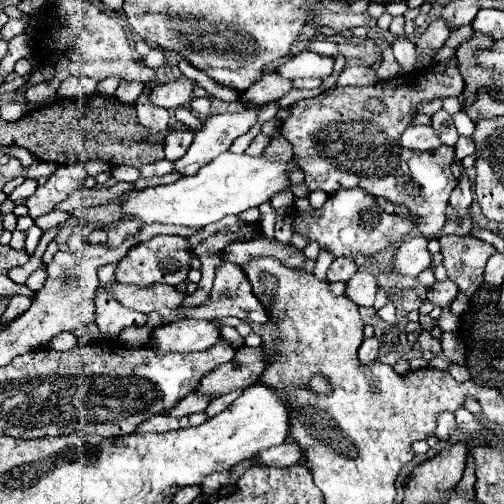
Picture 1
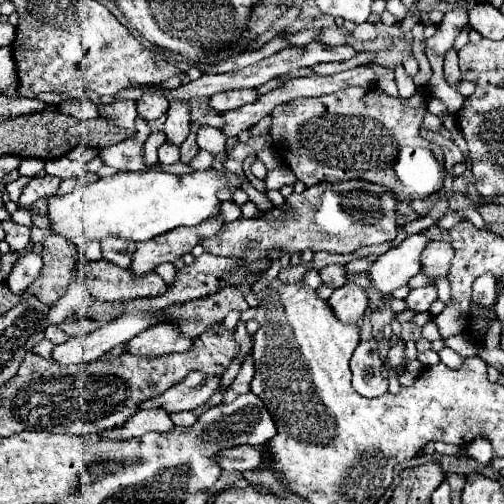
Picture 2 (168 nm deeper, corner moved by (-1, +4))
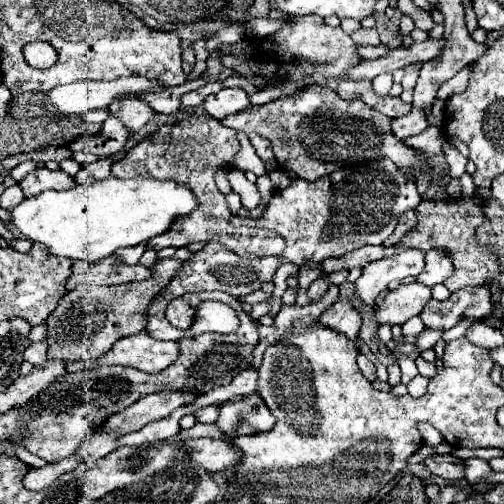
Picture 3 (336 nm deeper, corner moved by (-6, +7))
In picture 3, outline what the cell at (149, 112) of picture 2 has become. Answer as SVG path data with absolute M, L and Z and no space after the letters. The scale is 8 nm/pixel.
M120 99L108 107L108 113L118 117L130 133L140 131L154 115L154 111L140 99Z

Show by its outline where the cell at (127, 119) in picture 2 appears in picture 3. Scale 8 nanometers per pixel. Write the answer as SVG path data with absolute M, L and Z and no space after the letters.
M108 117L104 121L100 133L78 137L68 147L74 153L76 151L88 151L88 153L94 153L98 157L112 157L124 149L128 137L130 137L128 129L116 117Z

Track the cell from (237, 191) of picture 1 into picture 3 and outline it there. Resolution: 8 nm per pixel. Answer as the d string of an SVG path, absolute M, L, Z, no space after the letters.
M108 177L92 185L66 191L44 191L10 207L10 223L32 243L44 245L48 255L96 263L120 247L144 243L170 229L172 221L196 209L196 199L186 185L158 179Z

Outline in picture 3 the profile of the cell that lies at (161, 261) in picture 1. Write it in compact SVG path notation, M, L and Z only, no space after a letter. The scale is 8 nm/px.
M192 115L180 119L174 125L162 125L148 139L140 141L132 147L122 159L112 163L112 175L118 179L126 177L154 177L154 179L170 179L186 185L194 197L200 199L198 209L190 215L176 217L172 221L168 233L156 235L148 241L148 249L160 251L164 247L184 247L194 241L220 241L224 247L240 257L258 259L266 255L278 255L284 249L284 239L276 231L268 229L234 229L230 225L230 207L214 183L214 173L218 169L228 169L232 165L234 155L238 153L240 143L236 139L236 131L224 127L220 121L208 115Z

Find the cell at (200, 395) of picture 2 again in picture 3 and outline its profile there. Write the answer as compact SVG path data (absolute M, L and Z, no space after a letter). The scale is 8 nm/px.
M152 393L150 397L144 397L136 401L136 405L130 405L122 413L110 415L100 431L114 433L114 435L126 435L132 431L142 429L144 425L168 417L176 407L190 405L196 401L194 393Z

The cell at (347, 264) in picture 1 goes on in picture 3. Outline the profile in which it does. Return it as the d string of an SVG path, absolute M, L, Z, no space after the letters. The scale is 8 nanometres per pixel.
M316 279L316 281L312 281L310 287L308 287L308 297L310 297L310 301L312 301L312 303L320 301L322 295L328 291L328 287L330 287L330 283L324 281L324 279Z

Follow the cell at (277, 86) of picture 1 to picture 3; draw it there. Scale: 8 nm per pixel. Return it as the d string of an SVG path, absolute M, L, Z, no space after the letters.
M222 89L216 95L208 95L204 99L204 109L210 117L222 121L224 117L238 113L240 109L248 107L248 93L242 89Z

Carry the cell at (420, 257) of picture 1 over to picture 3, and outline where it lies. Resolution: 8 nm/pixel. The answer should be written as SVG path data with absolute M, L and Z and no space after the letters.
M406 249L398 255L372 261L362 269L362 275L354 281L356 297L362 299L364 305L374 305L374 299L382 289L388 287L390 281L402 281L404 277L416 277L424 269L424 253L418 249Z

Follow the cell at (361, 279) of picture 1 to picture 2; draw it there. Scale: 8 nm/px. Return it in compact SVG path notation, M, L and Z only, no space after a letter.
M347 282L333 292L329 306L335 310L339 320L357 322L367 310L367 292L355 282Z

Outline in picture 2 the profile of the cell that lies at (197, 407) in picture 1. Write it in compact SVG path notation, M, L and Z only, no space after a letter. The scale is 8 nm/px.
M151 408L151 410L141 410L137 412L131 420L127 420L125 426L121 428L113 428L113 430L105 430L101 432L103 438L115 438L115 440L125 440L125 438L133 438L133 436L143 436L151 430L155 432L168 432L175 427L170 415L163 408Z

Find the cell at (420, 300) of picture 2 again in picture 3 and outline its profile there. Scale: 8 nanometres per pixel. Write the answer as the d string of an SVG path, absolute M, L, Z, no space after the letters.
M408 283L400 285L394 291L388 291L382 303L378 303L376 309L376 321L378 325L402 325L410 317L420 315L424 305L432 299L432 293L422 283Z

